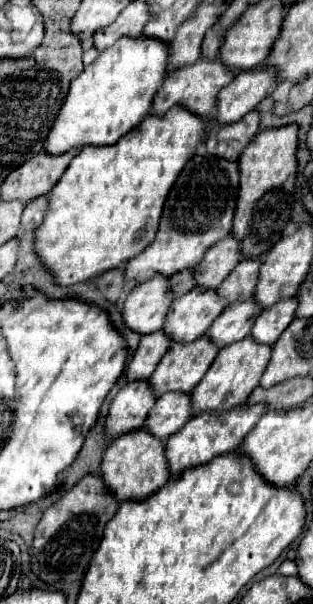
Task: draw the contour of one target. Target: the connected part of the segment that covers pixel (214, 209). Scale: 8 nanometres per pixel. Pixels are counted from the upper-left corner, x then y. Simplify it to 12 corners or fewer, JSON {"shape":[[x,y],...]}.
{"shape":[[193,156],[125,266],[173,276],[231,234],[237,162]]}

